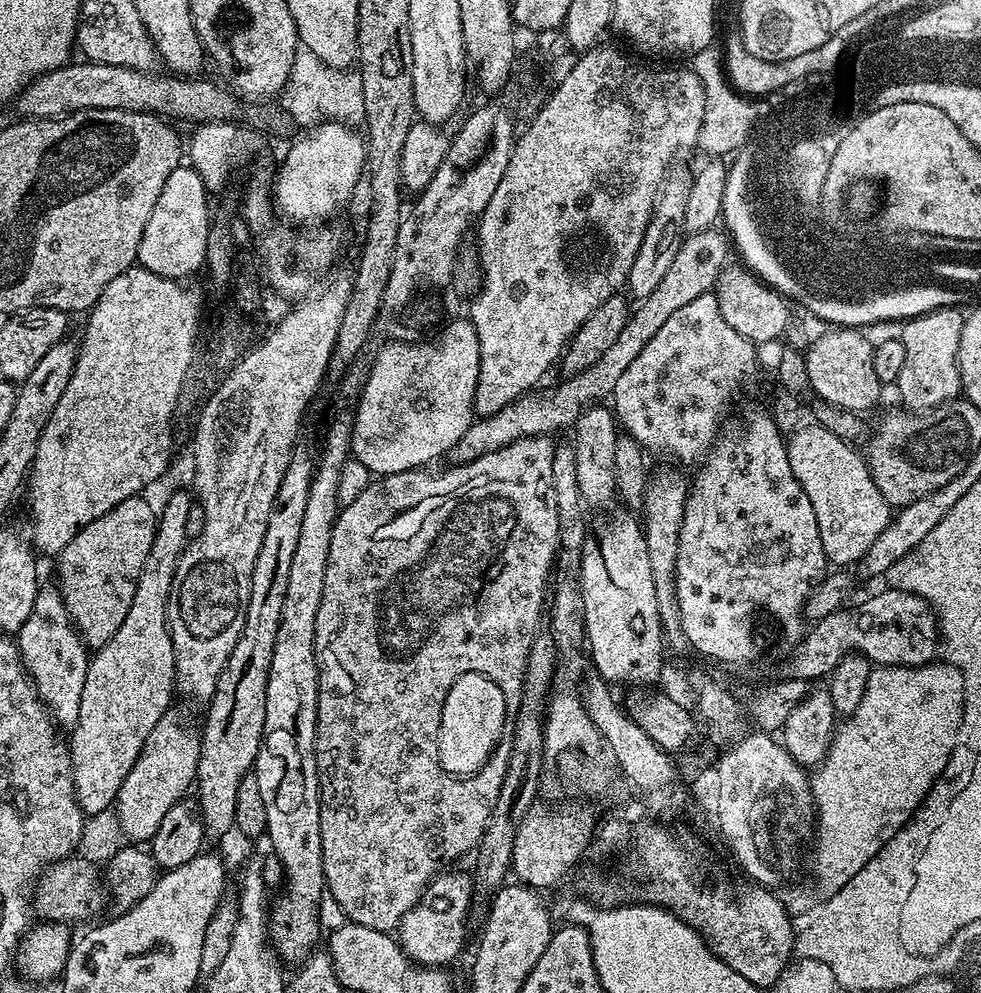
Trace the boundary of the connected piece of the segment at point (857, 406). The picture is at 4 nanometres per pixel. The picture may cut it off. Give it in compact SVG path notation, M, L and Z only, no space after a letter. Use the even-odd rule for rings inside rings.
M829 327L822 338L810 345L805 355L809 389L826 402L859 414L867 413L867 408L874 407L882 391L878 374L874 374L874 344L864 334L858 328Z

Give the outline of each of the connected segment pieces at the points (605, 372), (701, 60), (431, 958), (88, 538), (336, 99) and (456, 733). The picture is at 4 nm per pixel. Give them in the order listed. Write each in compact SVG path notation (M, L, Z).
M713 226L705 232L693 232L685 235L680 241L678 254L674 254L674 262L666 269L662 282L654 289L654 294L639 301L640 309L633 311L628 318L628 325L618 334L618 342L613 342L606 354L598 358L598 362L586 372L578 372L569 375L568 380L561 382L557 388L544 388L527 392L525 396L519 396L508 406L502 406L498 414L481 416L473 419L472 425L458 438L458 442L450 453L452 464L465 464L474 458L478 458L487 452L506 446L515 440L521 440L527 436L548 436L559 428L575 425L577 418L585 408L591 408L594 404L607 401L612 395L614 386L618 386L618 378L626 374L626 366L642 354L642 346L662 330L662 325L670 319L670 314L682 310L694 298L709 295L715 289L716 279L720 271L730 260L730 237L727 231Z
M717 45L707 47L696 53L690 60L692 71L698 74L702 82L705 105L703 110L703 126L699 131L697 149L712 158L722 158L724 154L731 155L744 145L753 122L758 116L757 103L737 92L727 79L723 65L723 53Z
M444 870L432 877L419 904L404 915L398 929L398 943L418 964L448 966L459 954L468 936L468 911L474 901L472 877L465 872Z
M143 495L131 496L118 502L118 506L106 510L102 518L94 518L94 522L80 528L78 534L70 538L70 542L61 550L58 557L60 565L57 566L56 572L60 575L60 580L58 579L60 597L64 600L68 616L75 624L80 639L89 649L103 648L106 642L110 642L110 638L114 638L118 626L122 626L122 621L134 602L134 590L138 590L142 566L150 554L150 546L154 546L158 519L157 509L155 507L152 509L144 499Z
M303 46L296 49L294 66L288 75L284 91L278 97L278 103L287 112L289 121L293 125L300 124L301 129L323 124L325 120L337 120L339 124L349 126L360 126L364 123L364 99L359 75L352 70L326 66L326 62L318 58L318 54Z
M476 671L459 675L447 692L439 720L440 767L456 776L475 775L497 749L506 718L505 695L492 679Z

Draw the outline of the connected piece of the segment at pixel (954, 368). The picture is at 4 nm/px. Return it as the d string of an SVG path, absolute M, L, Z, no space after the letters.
M959 307L938 308L909 319L903 325L905 328L898 332L898 339L906 346L906 366L902 366L902 374L898 374L894 391L900 395L900 400L904 403L901 405L905 409L913 412L930 412L939 404L944 404L947 400L957 399L961 395L958 344L962 338L964 318L965 313Z

